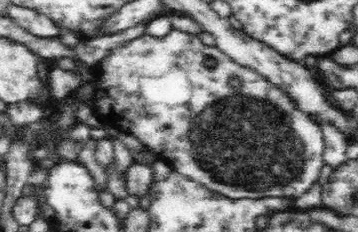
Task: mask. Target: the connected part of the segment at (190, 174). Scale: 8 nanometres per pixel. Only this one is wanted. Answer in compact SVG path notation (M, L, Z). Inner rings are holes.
M171 27L171 31L167 35L163 35L163 37L153 37L153 35L145 32L143 35L139 35L137 39L125 43L123 47L111 50L111 53L101 61L101 69L103 69L103 79L99 79L97 87L95 87L97 93L95 93L95 111L93 113L101 122L105 123L106 127L121 129L120 131L128 132L133 137L136 137L148 151L156 154L157 159L164 160L191 181L203 184L231 199L247 197L253 197L253 199L259 199L259 197L296 198L307 193L313 185L318 183L325 165L324 151L326 147L323 129L320 125L303 111L299 111L286 95L283 95L275 87L271 87L271 83L267 83L267 80L259 77L255 70L241 67L228 55L221 53L221 50L216 45L205 45L197 35L183 33L183 31L174 27ZM205 55L211 55L219 59L215 69L205 69L203 67L203 57Z

